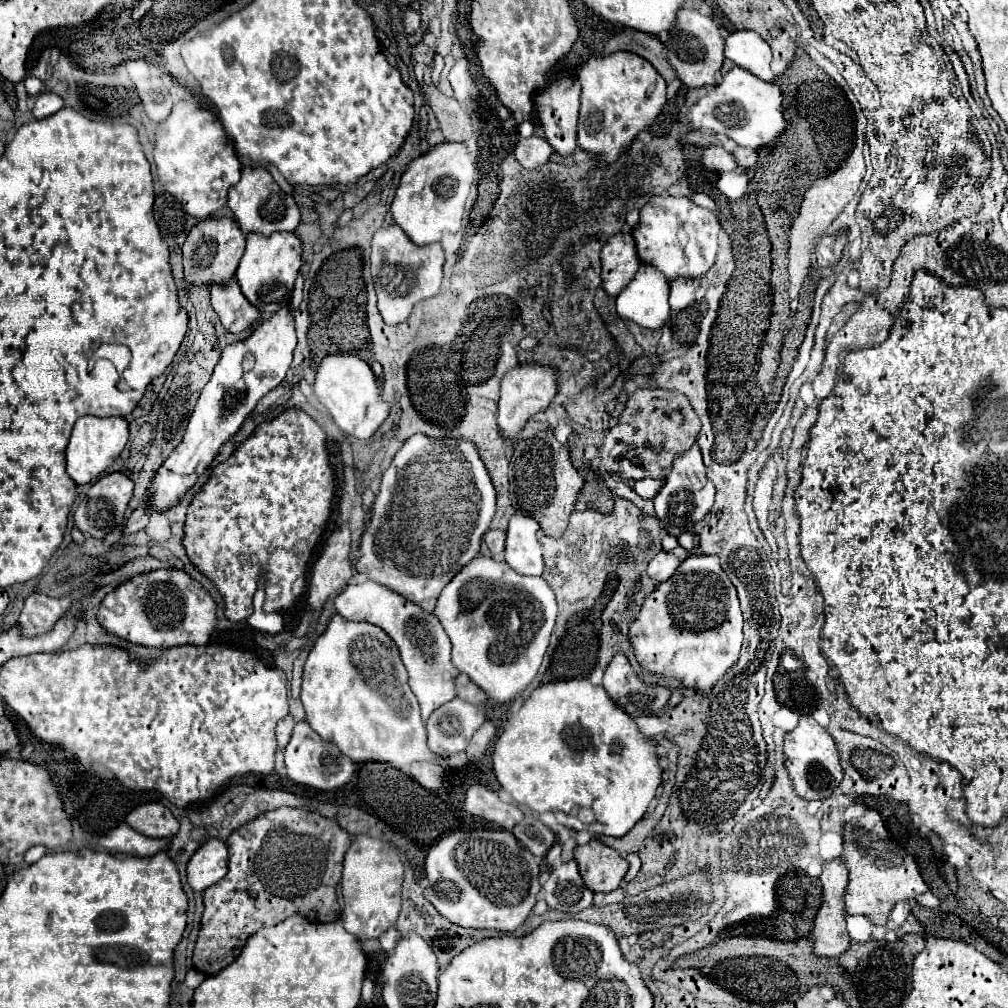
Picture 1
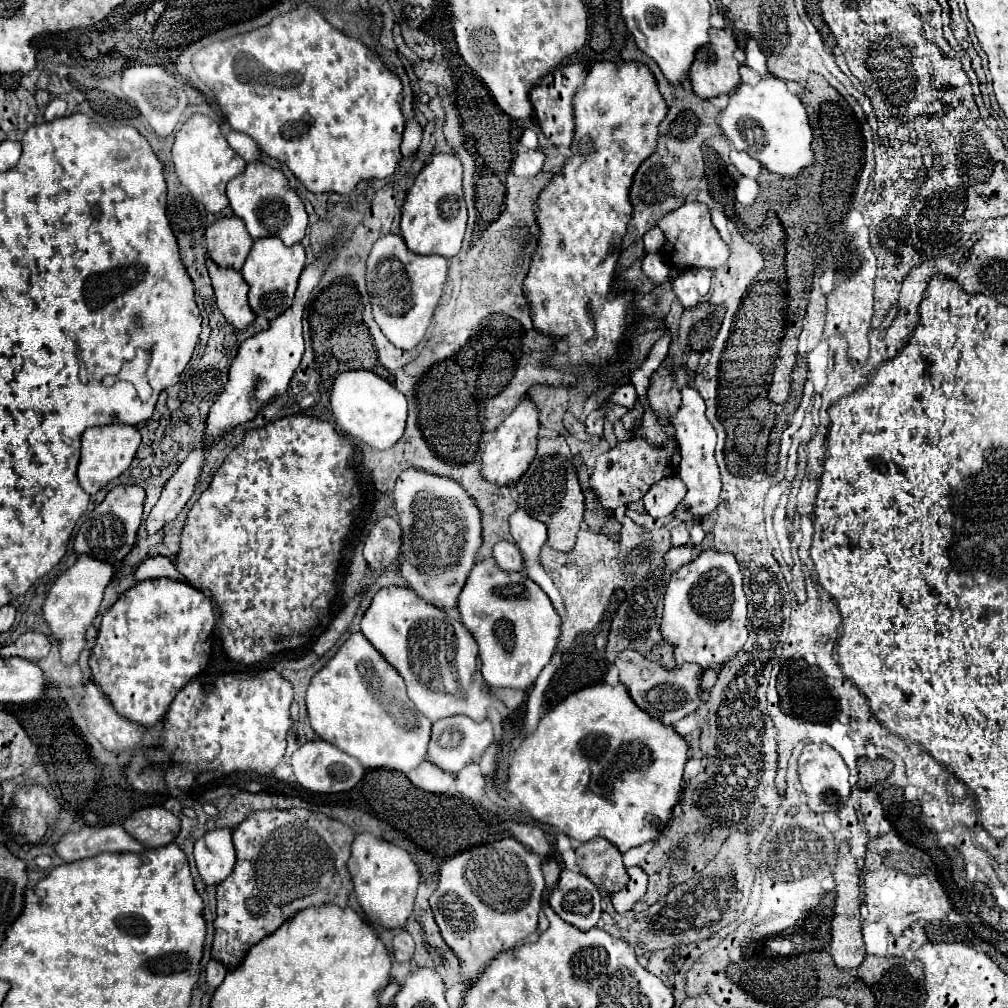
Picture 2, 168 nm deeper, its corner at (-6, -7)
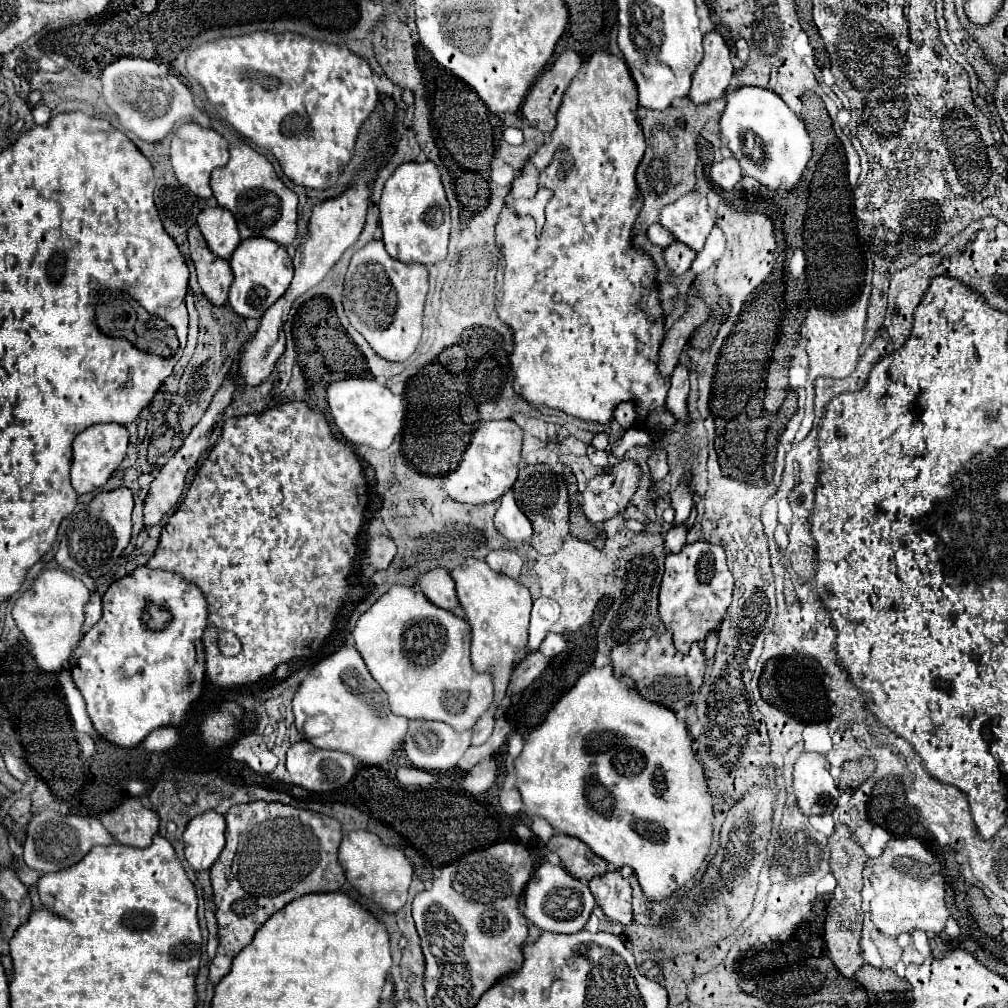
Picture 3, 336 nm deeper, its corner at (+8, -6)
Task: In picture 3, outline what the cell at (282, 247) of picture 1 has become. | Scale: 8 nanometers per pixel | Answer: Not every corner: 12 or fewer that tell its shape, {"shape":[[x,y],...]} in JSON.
{"shape":[[265,237],[229,259],[229,305],[259,319],[289,287],[291,257]]}

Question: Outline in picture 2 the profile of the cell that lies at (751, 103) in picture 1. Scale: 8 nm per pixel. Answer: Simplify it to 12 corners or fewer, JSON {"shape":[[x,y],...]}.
{"shape":[[775,76],[719,114],[737,150],[795,176],[813,162],[801,100]]}

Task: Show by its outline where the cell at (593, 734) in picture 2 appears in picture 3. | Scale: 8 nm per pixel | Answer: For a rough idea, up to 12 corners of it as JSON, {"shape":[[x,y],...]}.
{"shape":[[591,667],[515,761],[525,813],[663,903],[715,797],[687,723]]}

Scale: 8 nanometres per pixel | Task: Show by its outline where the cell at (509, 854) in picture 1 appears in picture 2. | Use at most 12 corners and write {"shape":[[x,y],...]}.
{"shape":[[515,838],[443,862],[429,904],[465,984],[537,930]]}

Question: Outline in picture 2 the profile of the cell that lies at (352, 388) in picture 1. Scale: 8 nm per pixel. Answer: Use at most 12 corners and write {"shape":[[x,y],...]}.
{"shape":[[369,370],[341,372],[329,406],[337,426],[391,448],[407,400]]}

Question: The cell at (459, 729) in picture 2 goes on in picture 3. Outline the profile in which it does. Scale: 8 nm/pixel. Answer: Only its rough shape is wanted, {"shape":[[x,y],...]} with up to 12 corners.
{"shape":[[409,721],[417,769],[453,769],[471,745],[441,721]]}

